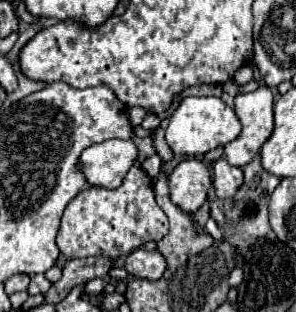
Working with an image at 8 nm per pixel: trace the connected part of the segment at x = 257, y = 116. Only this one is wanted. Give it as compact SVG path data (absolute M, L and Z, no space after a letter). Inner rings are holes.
M258 87L254 93L240 93L234 99L234 111L242 123L242 135L224 147L230 165L244 167L252 163L264 141L274 131L272 91Z

